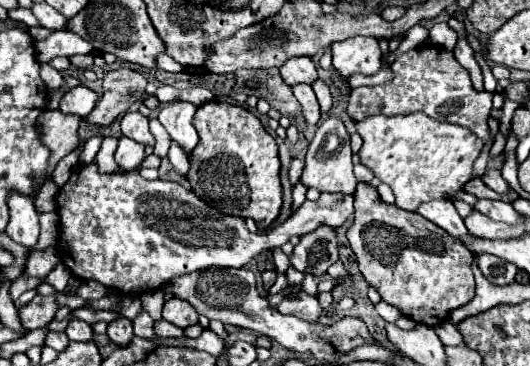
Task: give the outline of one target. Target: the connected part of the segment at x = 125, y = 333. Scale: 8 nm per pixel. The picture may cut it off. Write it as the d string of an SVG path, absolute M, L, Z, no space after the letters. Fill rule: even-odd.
M120 317L116 321L112 321L108 325L108 337L118 345L118 347L128 347L132 337L134 337L134 331L132 331L132 321L126 319L126 317Z

